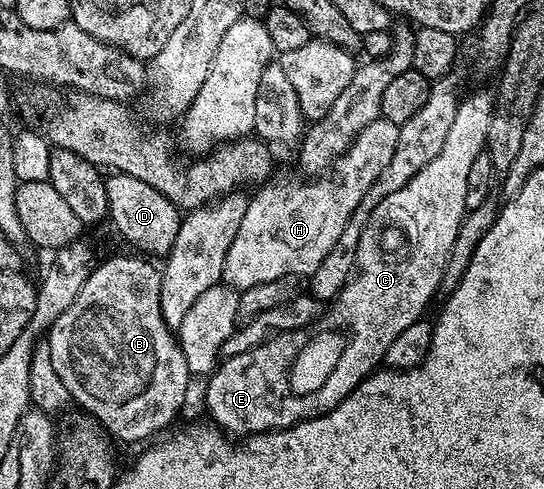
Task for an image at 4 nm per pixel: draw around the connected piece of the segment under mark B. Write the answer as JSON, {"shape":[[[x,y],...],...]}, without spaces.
{"shape":[[[130,254],[134,255],[116,255],[93,266],[86,285],[82,285],[82,293],[74,297],[74,305],[48,328],[46,342],[50,361],[54,361],[54,369],[62,377],[69,396],[77,399],[85,407],[81,408],[113,440],[140,443],[143,439],[151,440],[155,431],[171,425],[188,395],[190,376],[177,336],[162,317],[161,268],[139,254]]]}

